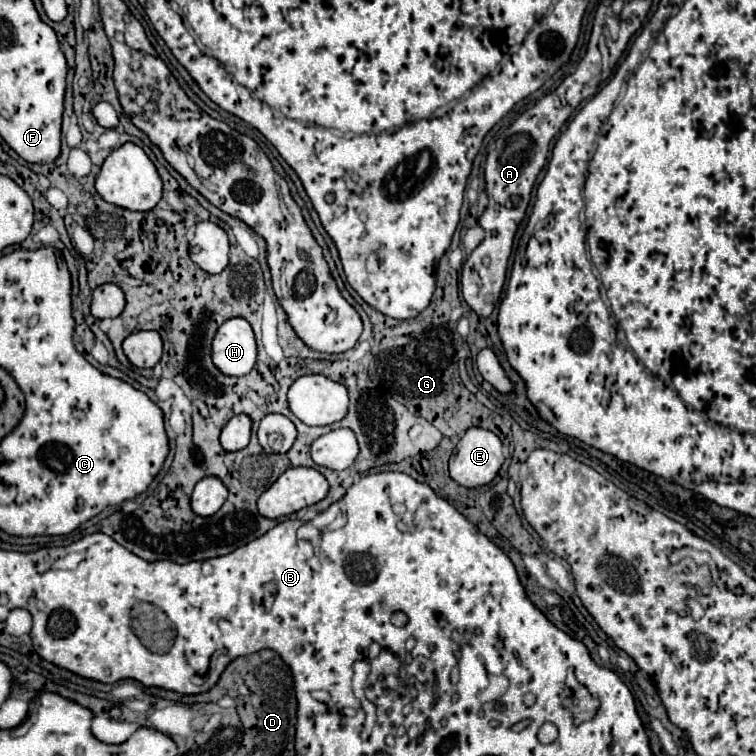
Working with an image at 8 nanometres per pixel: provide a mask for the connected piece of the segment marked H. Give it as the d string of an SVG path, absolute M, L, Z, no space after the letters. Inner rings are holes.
M245 318L225 320L211 344L211 360L225 376L245 376L257 358L255 338Z

